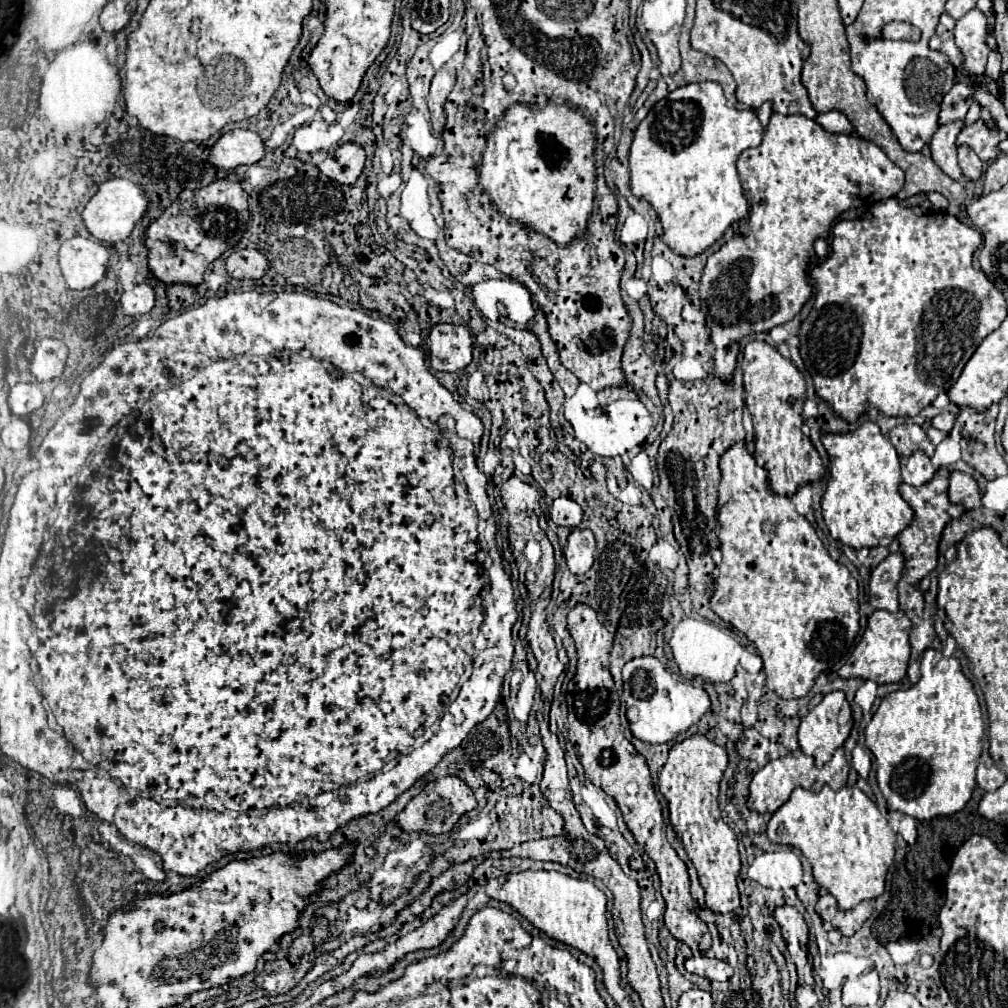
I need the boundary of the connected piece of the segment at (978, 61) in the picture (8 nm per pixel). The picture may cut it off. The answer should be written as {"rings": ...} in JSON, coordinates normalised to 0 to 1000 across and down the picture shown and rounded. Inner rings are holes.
{"rings":[[[962,10],[948,22],[946,38],[948,46],[954,52],[954,67],[960,77],[974,77],[978,60],[980,60],[980,44],[978,44],[978,26],[980,18],[970,10]]]}

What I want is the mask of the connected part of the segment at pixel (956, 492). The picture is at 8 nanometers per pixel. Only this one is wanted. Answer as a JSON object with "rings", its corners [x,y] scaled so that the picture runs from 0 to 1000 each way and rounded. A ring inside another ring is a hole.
{"rings":[[[944,468],[942,470],[942,486],[940,492],[946,500],[954,500],[958,506],[972,504],[972,484],[968,476],[958,468]]]}

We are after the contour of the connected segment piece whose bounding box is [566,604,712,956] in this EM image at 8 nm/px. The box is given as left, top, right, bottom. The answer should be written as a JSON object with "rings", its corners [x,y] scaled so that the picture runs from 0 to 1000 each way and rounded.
{"rings":[[[571,599],[563,609],[563,625],[571,637],[573,667],[562,683],[563,696],[563,734],[569,738],[575,758],[579,760],[581,772],[593,778],[603,790],[607,790],[617,804],[623,823],[631,835],[649,853],[657,875],[657,889],[661,895],[659,917],[669,931],[683,937],[688,948],[698,946],[706,940],[702,919],[692,911],[685,889],[685,869],[681,857],[673,851],[671,843],[661,833],[661,817],[657,812],[657,800],[651,792],[649,778],[645,772],[643,758],[635,746],[619,732],[615,716],[615,694],[605,671],[605,645],[609,629],[605,629],[591,613],[591,607],[581,599]]]}

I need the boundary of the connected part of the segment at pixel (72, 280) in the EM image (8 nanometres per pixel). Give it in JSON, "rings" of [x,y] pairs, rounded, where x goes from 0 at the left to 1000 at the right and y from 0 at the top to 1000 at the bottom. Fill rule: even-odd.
{"rings":[[[73,234],[62,242],[58,258],[65,286],[87,288],[103,276],[107,248],[97,238]]]}

